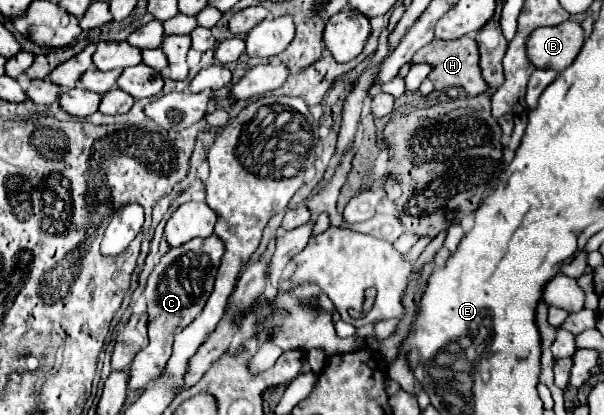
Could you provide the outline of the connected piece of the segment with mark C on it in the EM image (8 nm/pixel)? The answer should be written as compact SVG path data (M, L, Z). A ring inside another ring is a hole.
M211 234L209 238L193 238L187 244L171 248L161 256L159 264L147 278L147 288L143 292L147 300L147 330L149 346L143 348L129 366L129 390L141 390L163 372L169 356L173 338L185 326L189 326L197 314L203 310L215 282L215 274L221 262L225 246L221 238Z

